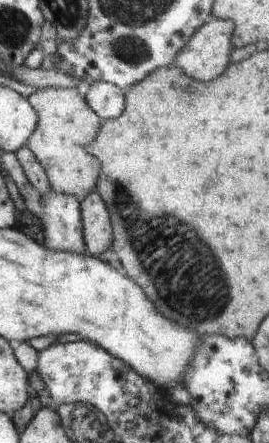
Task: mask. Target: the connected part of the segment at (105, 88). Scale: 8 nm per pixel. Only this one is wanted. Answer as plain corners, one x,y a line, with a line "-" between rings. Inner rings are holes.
94,82
87,86
85,100
102,121
117,118
124,113
124,95
117,85
110,82

